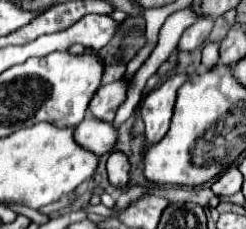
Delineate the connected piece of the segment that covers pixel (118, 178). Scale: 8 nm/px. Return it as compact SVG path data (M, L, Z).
M113 152L107 160L107 174L113 186L127 186L129 184L129 160L123 152Z

